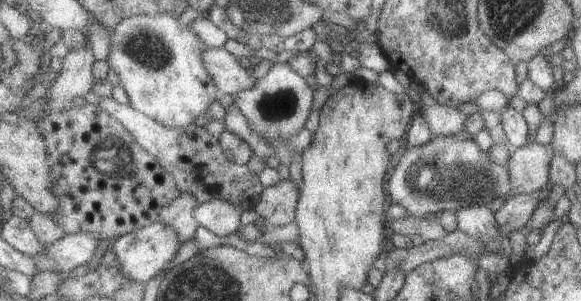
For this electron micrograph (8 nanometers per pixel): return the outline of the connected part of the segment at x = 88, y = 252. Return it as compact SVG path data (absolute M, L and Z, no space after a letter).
M93 232L68 234L65 238L47 244L45 254L33 256L39 272L49 272L60 276L68 275L75 268L93 260L99 240Z

